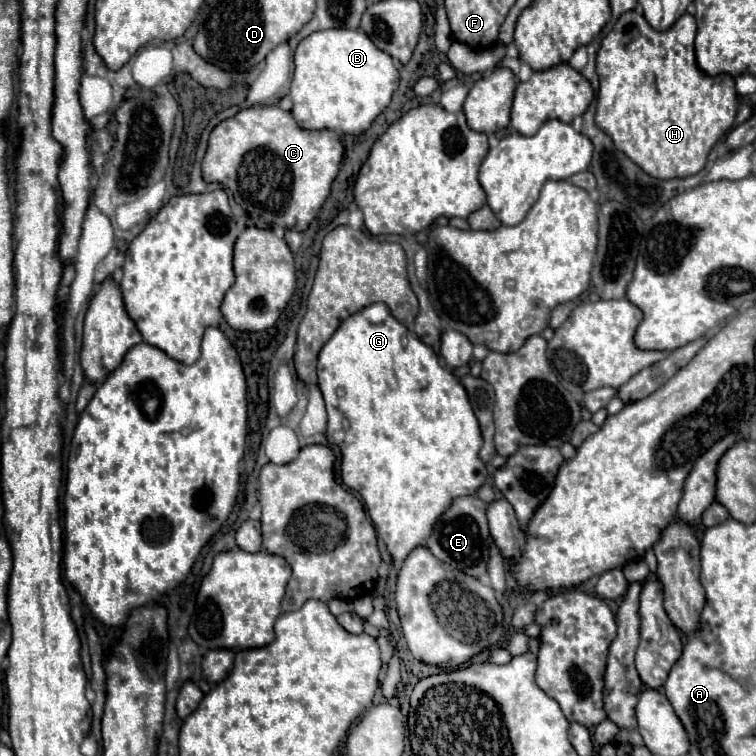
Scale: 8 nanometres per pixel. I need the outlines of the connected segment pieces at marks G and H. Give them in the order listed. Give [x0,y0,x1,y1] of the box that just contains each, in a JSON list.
[[317,302,487,562],[595,10,737,178]]

